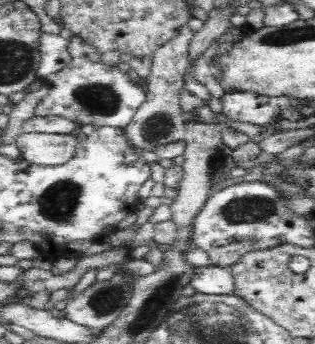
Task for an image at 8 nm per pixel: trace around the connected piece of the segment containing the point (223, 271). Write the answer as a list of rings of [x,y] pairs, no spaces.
[[[199,266],[191,285],[195,291],[207,295],[234,295],[235,278],[230,266]]]

